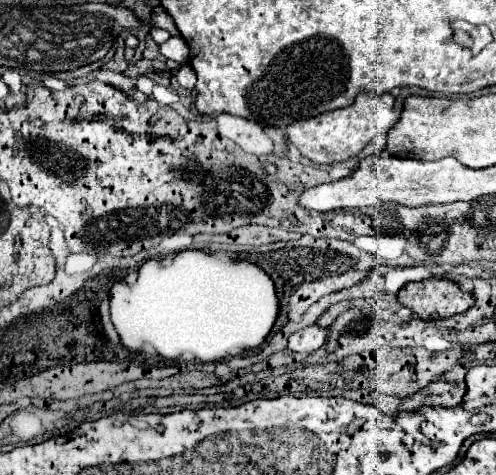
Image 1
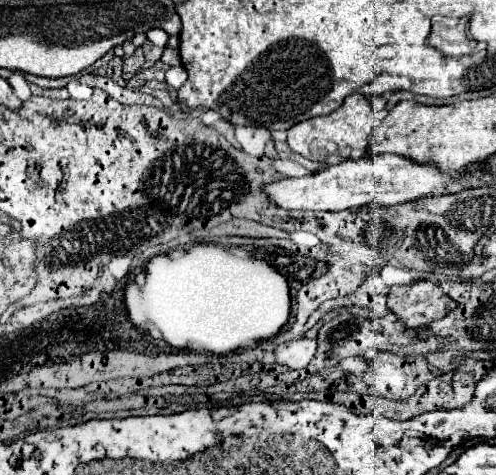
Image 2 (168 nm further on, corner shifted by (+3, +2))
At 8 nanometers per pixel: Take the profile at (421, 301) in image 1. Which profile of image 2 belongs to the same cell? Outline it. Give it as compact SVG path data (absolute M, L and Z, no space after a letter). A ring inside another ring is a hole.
M419 279L411 285L393 285L387 295L387 307L407 327L421 327L443 319L457 303L439 285Z

